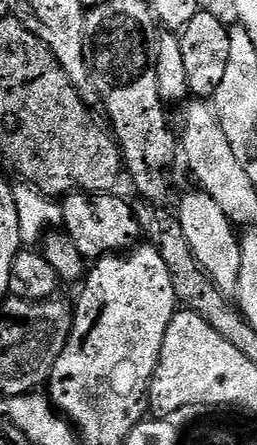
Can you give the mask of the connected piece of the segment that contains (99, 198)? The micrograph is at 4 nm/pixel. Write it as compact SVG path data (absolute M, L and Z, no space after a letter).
M117 192L71 193L61 202L61 228L76 243L80 255L87 259L97 259L107 255L117 255L129 251L139 244L142 228L134 214L134 205Z

